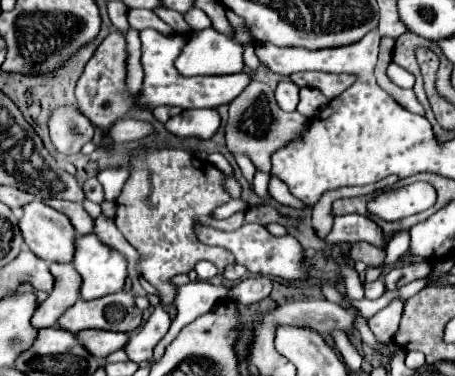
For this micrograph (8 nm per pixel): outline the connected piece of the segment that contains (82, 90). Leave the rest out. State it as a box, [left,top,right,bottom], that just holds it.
[75,32,135,130]

